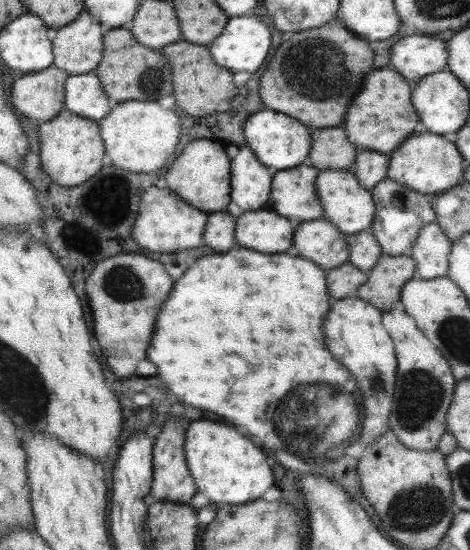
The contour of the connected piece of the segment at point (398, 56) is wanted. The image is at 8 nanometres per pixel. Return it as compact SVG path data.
M414 33L398 39L389 50L388 67L399 73L412 88L421 77L445 69L444 39Z

